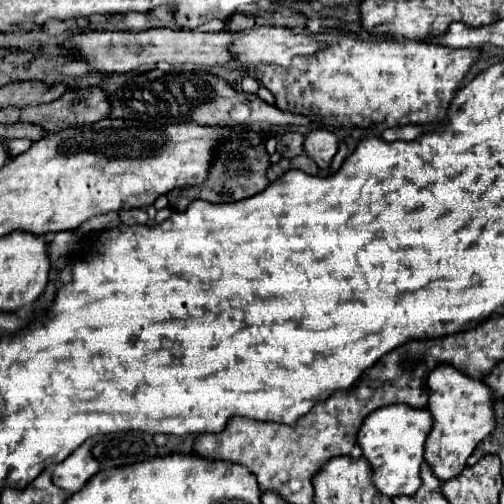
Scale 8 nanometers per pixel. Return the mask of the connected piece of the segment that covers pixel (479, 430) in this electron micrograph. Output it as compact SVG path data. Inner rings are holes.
M449 363L437 365L429 373L427 385L431 391L427 409L433 415L433 429L425 443L425 459L437 479L447 481L461 473L475 445L495 429L495 399L485 381L473 379Z

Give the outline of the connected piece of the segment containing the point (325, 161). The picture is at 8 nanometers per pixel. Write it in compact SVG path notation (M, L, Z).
M313 129L307 137L305 137L305 153L321 167L327 169L333 155L337 153L337 137L335 133L327 131L327 129Z

